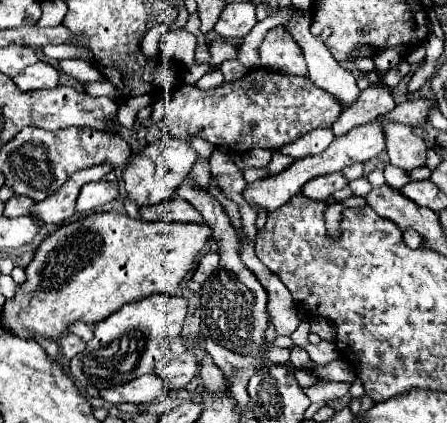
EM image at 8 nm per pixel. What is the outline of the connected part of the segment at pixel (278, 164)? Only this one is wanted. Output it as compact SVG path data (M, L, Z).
M274 154L274 156L272 156L272 160L270 160L270 164L266 166L266 170L268 170L270 174L278 174L278 172L282 172L286 166L290 166L290 162L292 162L292 158L290 158L290 156Z

